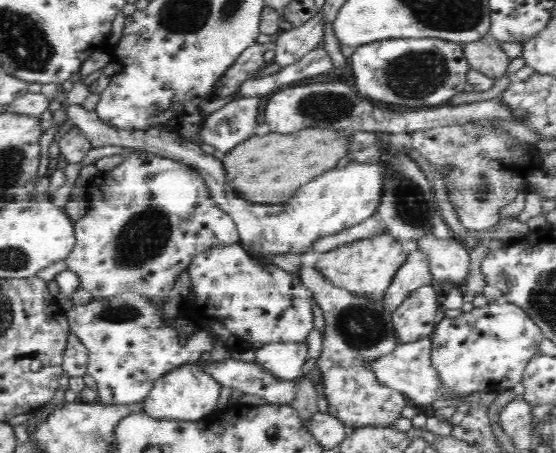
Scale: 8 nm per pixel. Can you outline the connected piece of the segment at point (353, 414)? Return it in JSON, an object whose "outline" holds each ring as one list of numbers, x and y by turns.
{"outline":[[303,263,299,265,297,273,312,291,312,298,323,310,325,319,321,353,316,365,322,373,322,394,327,399,328,414,348,430,366,425,393,426,402,418,403,409,411,402,407,403,402,391,387,387,375,374,374,361,391,355,401,343,393,323,393,310,386,308,386,295,375,299,353,293,350,289,335,285,315,266]]}

